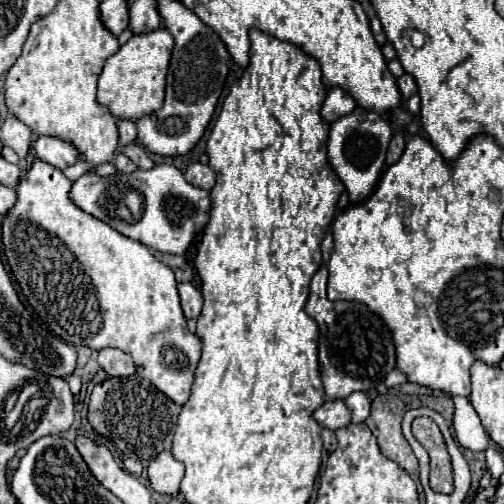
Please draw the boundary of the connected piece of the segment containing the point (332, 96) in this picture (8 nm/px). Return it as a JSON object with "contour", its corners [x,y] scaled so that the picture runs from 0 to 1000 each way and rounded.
{"contour":[[[659,173],[659,177],[651,177],[651,188],[643,196],[643,208],[635,216],[635,232],[639,232],[639,240],[659,248],[663,240],[671,240],[671,232],[683,232],[702,212],[706,212],[706,204],[694,185],[687,185],[675,173]]]}

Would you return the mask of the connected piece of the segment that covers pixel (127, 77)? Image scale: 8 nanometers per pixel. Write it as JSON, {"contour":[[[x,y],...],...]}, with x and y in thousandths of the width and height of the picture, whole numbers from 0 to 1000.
{"contour":[[[317,54],[290,69],[266,69],[234,105],[214,113],[206,141],[194,157],[194,204],[210,212],[230,236],[274,240],[286,228],[306,224],[321,212],[329,141],[337,125],[337,105],[345,93],[341,69]]]}

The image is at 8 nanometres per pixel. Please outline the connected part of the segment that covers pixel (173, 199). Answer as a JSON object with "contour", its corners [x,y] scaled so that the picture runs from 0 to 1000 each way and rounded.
{"contour":[[[329,323],[294,339],[270,335],[266,343],[226,343],[218,351],[171,343],[143,363],[139,395],[151,411],[214,442],[242,466],[298,494],[345,506],[361,506],[377,490],[385,466],[405,454],[417,415],[413,379],[381,371],[357,335]]]}

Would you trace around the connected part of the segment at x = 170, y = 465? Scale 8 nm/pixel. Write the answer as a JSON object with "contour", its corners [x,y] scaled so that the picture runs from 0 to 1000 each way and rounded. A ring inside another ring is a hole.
{"contour":[[[337,895],[313,899],[294,923],[294,954],[310,978],[349,986],[361,946],[365,946],[365,923],[349,915]]]}

